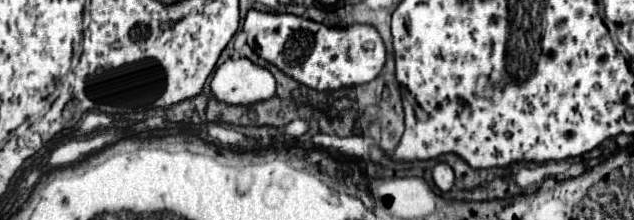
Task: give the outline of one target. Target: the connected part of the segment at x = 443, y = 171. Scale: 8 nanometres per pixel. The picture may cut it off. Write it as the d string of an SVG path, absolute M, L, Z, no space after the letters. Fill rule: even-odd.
M438 163L434 169L432 169L432 177L434 177L434 183L438 189L442 191L450 191L452 185L454 185L454 171L448 163Z

